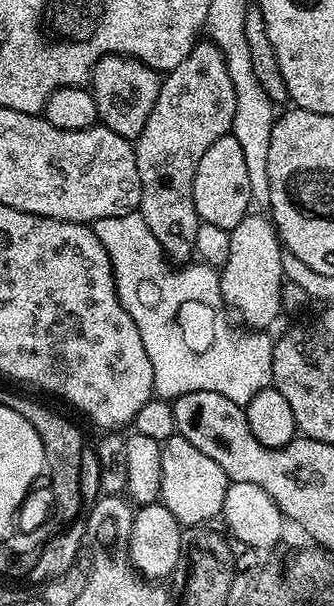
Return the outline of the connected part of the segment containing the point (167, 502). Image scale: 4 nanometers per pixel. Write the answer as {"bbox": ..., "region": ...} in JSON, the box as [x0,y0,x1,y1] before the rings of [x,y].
{"bbox":[158,432,229,527],"region":[[[177,432],[170,440],[162,443],[161,452],[161,488],[158,501],[179,521],[180,527],[211,524],[222,515],[225,504],[225,492],[229,479],[221,467],[210,456],[205,456],[201,448],[193,448]]]}

